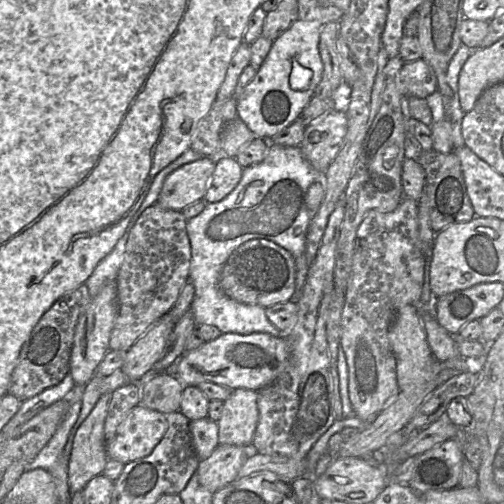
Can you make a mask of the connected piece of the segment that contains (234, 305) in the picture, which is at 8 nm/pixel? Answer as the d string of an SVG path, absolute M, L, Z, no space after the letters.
M270 144L263 161L243 168L236 188L224 199L206 203L203 211L187 220L186 230L191 246L189 280L195 289L190 306L197 325L216 326L222 334L267 333L282 336L265 314L265 309L230 299L218 286L219 276L230 254L241 244L252 239L267 239L289 251L295 260L296 280L292 302L297 303L306 282L308 262L306 259L306 236L312 212L306 206L305 197L309 186L323 174L314 170L303 157L299 147Z

